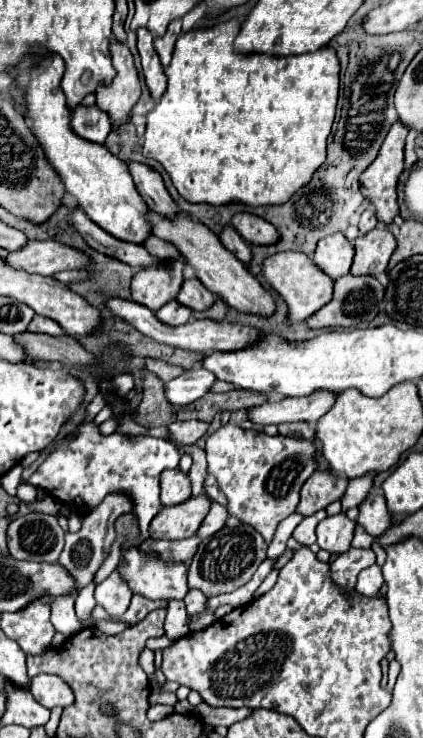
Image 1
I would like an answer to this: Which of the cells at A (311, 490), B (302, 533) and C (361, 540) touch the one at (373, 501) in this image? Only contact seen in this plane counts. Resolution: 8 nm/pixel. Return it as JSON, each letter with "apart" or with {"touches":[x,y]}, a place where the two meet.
{"A":"apart","B":"apart","C":{"touches":[365,530]}}

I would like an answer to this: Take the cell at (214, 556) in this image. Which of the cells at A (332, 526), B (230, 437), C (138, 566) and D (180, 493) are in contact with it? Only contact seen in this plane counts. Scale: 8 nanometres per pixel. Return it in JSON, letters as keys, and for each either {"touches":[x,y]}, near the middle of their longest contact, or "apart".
{"A":"apart","B":{"touches":[257,531]},"C":{"touches":[187,579]},"D":"apart"}

